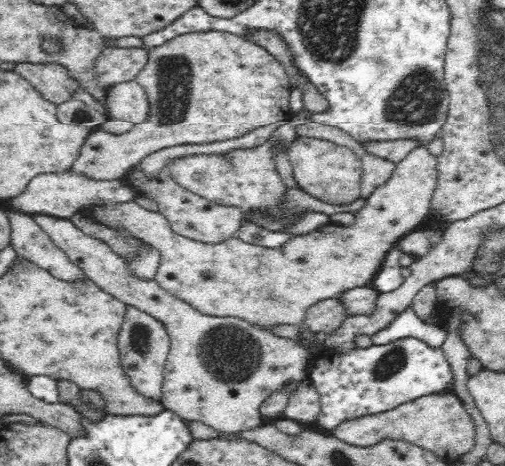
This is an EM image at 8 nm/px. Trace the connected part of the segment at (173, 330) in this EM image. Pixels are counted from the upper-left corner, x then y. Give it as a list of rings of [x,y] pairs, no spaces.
[[[33,214],[31,215],[33,221],[37,222],[37,225],[41,226],[41,229],[49,236],[49,239],[63,251],[63,253],[72,260],[72,262],[81,269],[84,269],[84,273],[90,280],[93,280],[103,291],[111,294],[113,297],[119,299],[127,306],[135,306],[139,310],[143,310],[145,313],[152,315],[157,318],[159,322],[165,324],[167,332],[170,338],[169,352],[166,364],[164,365],[164,380],[161,388],[161,400],[162,404],[166,409],[170,409],[173,413],[180,416],[181,419],[186,419],[187,421],[200,421],[205,423],[209,427],[220,431],[220,433],[236,433],[239,431],[247,431],[249,429],[255,429],[255,427],[261,427],[265,425],[267,421],[263,416],[261,416],[260,407],[263,402],[271,395],[274,391],[280,390],[283,386],[290,384],[291,382],[301,382],[307,379],[307,369],[309,363],[311,362],[312,354],[311,351],[305,349],[305,346],[298,343],[297,340],[281,338],[280,336],[270,333],[269,330],[264,330],[263,328],[257,327],[248,321],[241,318],[234,317],[213,317],[208,313],[201,313],[197,311],[194,307],[191,307],[188,303],[185,303],[182,299],[177,299],[174,295],[171,295],[168,291],[165,291],[154,279],[145,280],[135,276],[135,272],[129,268],[129,263],[124,261],[124,259],[117,255],[104,241],[95,239],[93,236],[87,235],[81,228],[78,228],[76,224],[71,223],[69,219],[56,218],[45,214]]]

